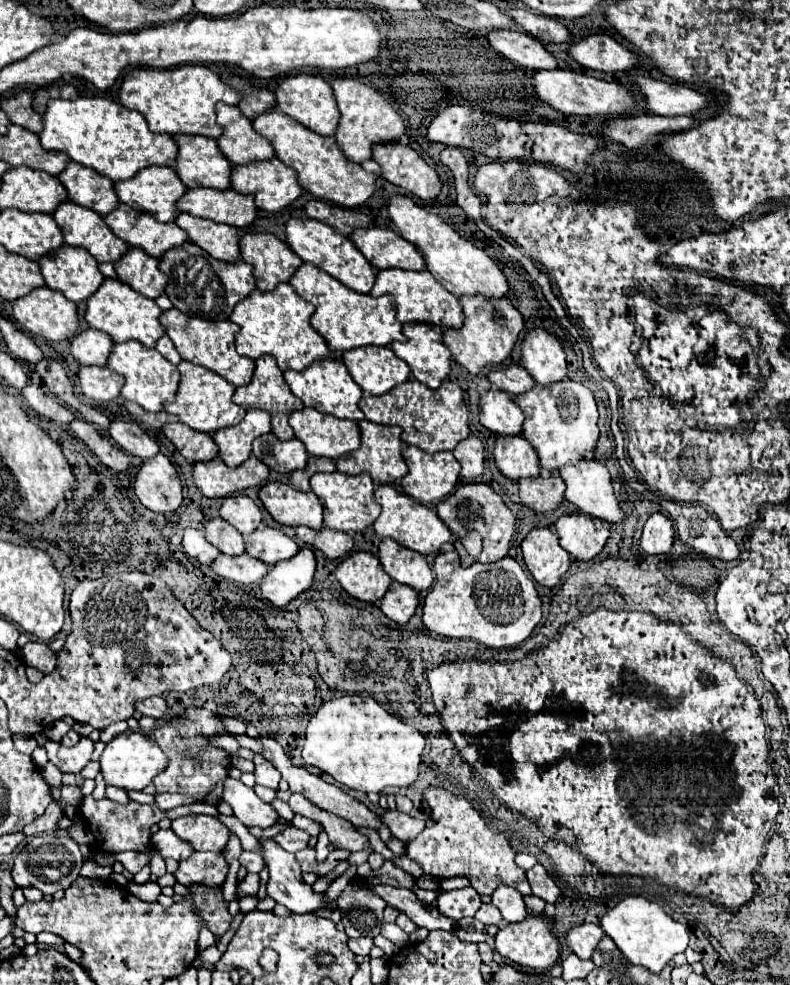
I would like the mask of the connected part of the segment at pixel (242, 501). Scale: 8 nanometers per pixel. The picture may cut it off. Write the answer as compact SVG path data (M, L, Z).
M243 493L227 497L223 501L223 505L219 507L219 517L225 519L227 523L231 523L241 535L247 535L263 525L259 507L253 503L251 497L243 495Z

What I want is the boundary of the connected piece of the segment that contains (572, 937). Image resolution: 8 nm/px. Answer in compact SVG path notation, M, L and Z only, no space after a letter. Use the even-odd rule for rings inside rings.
M579 925L571 927L565 933L565 943L567 947L581 959L589 959L597 943L601 941L603 931L599 925Z

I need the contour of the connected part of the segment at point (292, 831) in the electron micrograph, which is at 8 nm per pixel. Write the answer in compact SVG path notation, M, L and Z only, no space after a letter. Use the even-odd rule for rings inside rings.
M289 827L285 831L281 831L275 841L285 849L285 851L291 851L291 853L297 853L301 851L303 847L307 847L307 841L309 841L309 835L297 827Z

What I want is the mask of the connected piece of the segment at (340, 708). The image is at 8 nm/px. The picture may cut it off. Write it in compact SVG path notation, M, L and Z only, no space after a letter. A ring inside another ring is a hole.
M343 695L319 707L309 719L303 761L331 775L337 783L363 791L379 793L383 787L409 787L415 783L421 765L425 737L411 725L387 713L369 695Z

